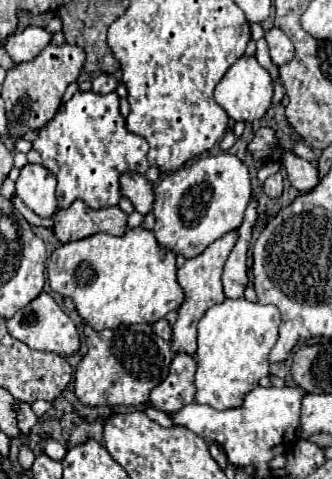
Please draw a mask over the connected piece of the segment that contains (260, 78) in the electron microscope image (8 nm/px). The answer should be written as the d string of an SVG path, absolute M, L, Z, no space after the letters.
M243 55L241 59L237 59L215 87L215 101L227 111L227 115L233 121L261 119L265 115L265 111L271 107L271 97L273 97L271 75L267 73L267 69L263 69L259 65L259 61L255 57L249 57L249 55Z

